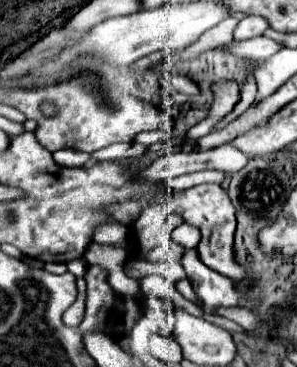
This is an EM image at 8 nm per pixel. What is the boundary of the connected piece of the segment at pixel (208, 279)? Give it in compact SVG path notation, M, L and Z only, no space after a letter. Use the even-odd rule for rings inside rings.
M190 249L182 257L182 267L200 299L204 315L218 315L220 307L234 307L242 297L234 289L234 281L216 271L210 271L200 259L196 249Z

